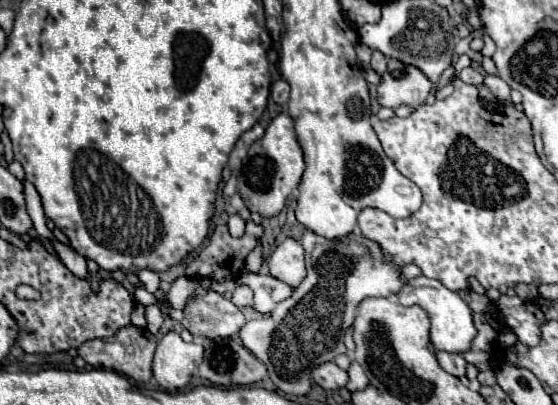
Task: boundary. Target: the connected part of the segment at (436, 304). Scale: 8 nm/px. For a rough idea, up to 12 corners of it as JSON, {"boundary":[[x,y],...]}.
{"boundary":[[407,280],[403,306],[429,314],[435,350],[471,350],[473,314],[437,280]]}

